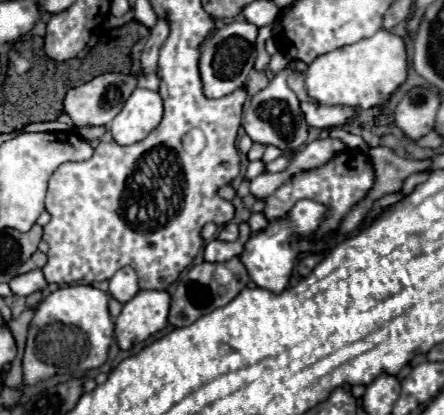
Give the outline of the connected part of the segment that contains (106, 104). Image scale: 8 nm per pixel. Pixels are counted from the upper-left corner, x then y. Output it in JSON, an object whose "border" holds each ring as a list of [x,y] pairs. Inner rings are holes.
{"border":[[[106,73],[98,75],[92,81],[74,87],[66,93],[64,97],[64,113],[72,119],[74,129],[82,127],[100,127],[108,125],[124,107],[124,101],[130,97],[130,93],[136,89],[136,79],[132,75],[122,75],[122,73]]]}

